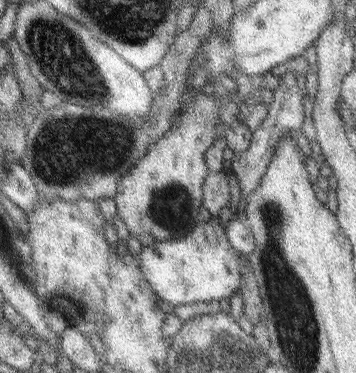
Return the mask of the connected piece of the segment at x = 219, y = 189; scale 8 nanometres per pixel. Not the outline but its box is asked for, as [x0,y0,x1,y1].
[202,171,231,217]

